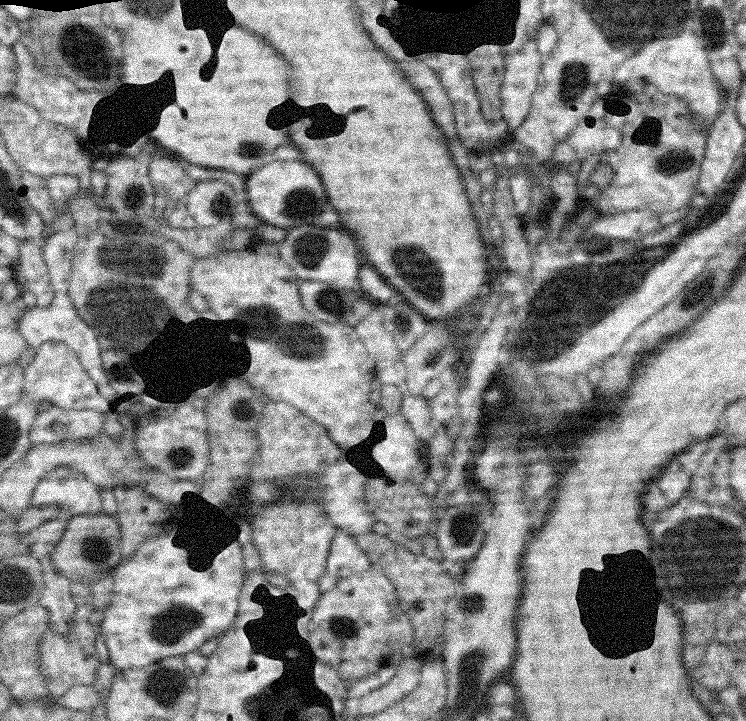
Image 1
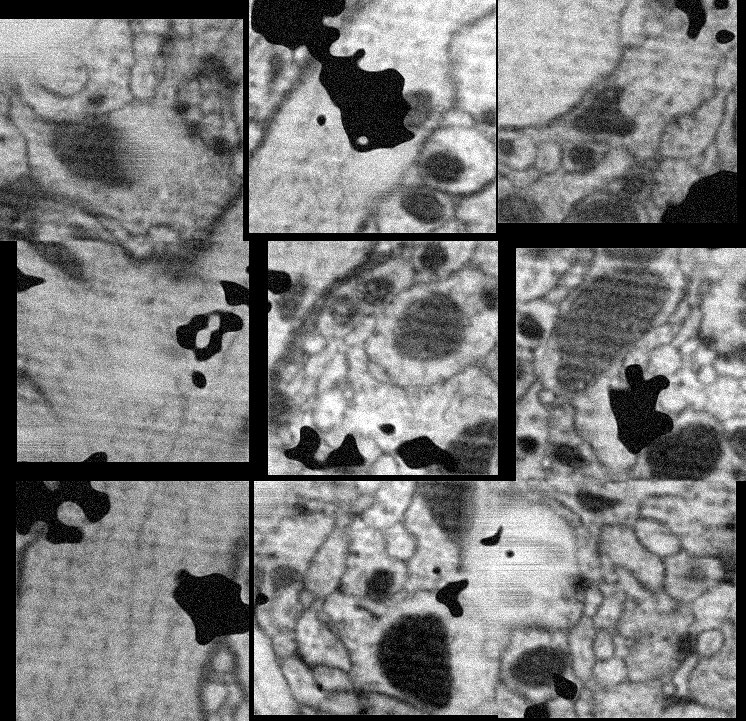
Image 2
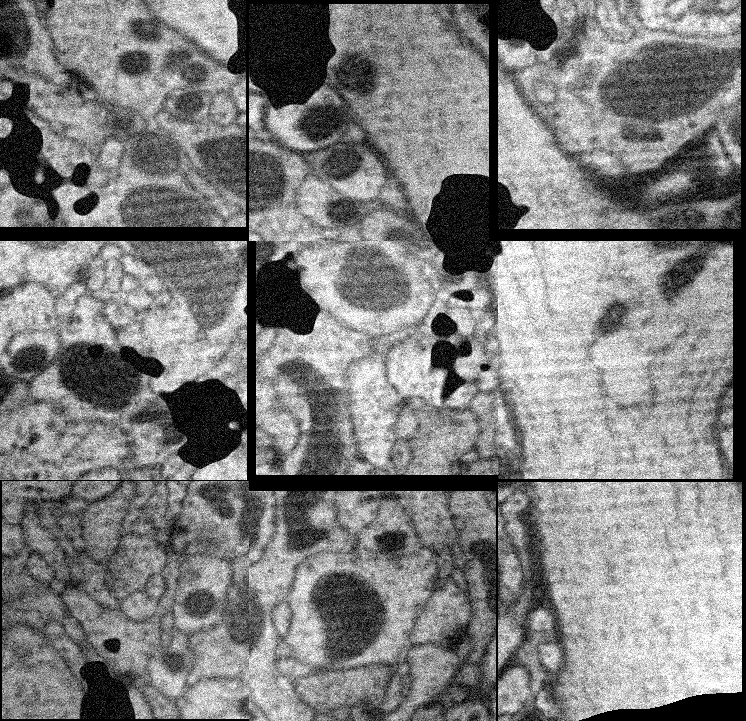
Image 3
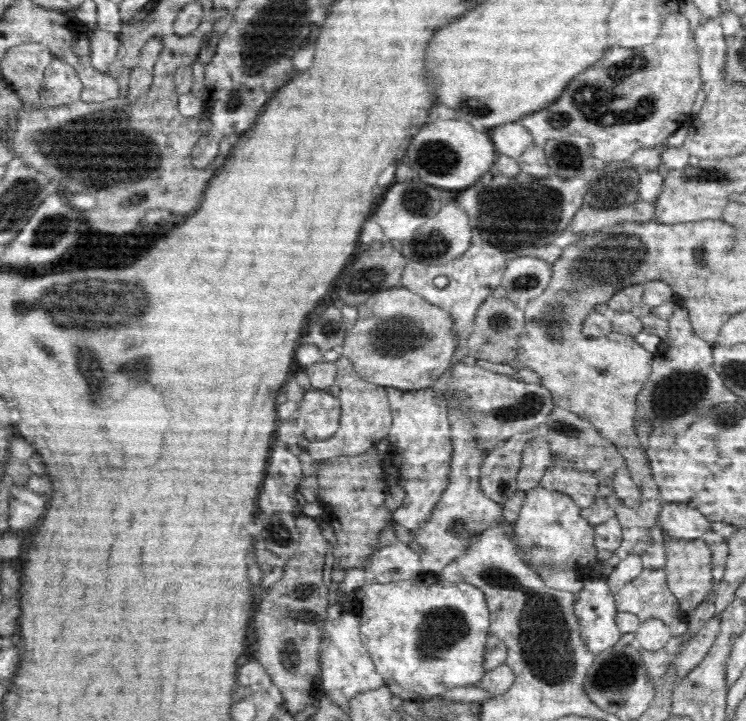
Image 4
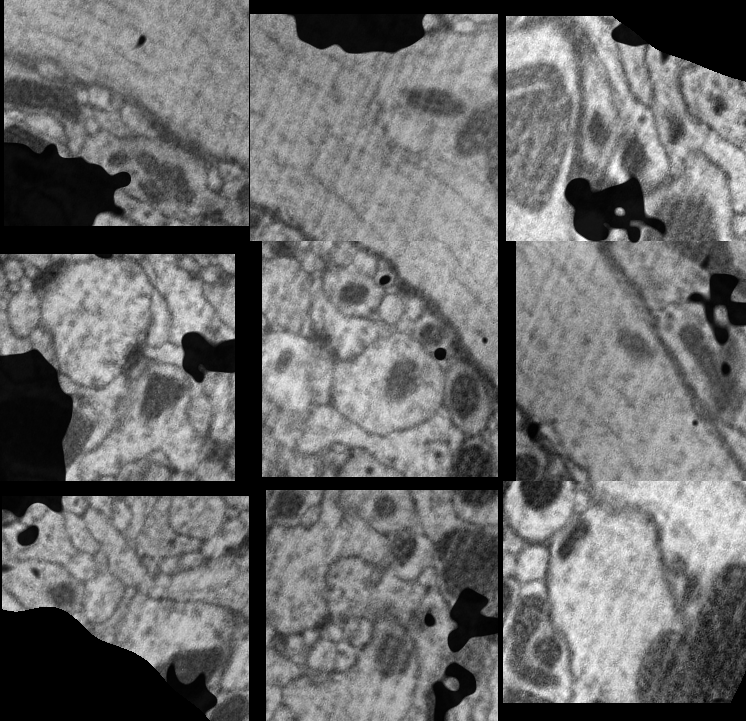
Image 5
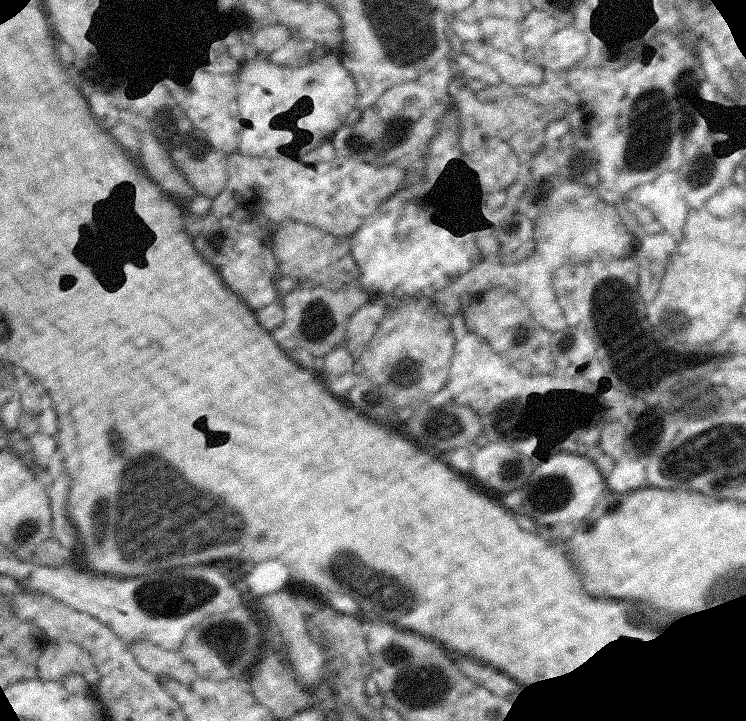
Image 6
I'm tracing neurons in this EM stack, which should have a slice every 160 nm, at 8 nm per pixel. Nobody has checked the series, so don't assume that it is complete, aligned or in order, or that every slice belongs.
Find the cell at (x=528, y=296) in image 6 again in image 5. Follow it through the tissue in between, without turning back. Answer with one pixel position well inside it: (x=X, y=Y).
(x=281, y=574)

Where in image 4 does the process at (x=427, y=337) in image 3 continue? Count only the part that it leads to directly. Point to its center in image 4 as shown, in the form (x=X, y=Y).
(x=365, y=418)

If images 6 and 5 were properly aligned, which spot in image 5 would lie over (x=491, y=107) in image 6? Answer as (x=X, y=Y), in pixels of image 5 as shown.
(x=149, y=516)

